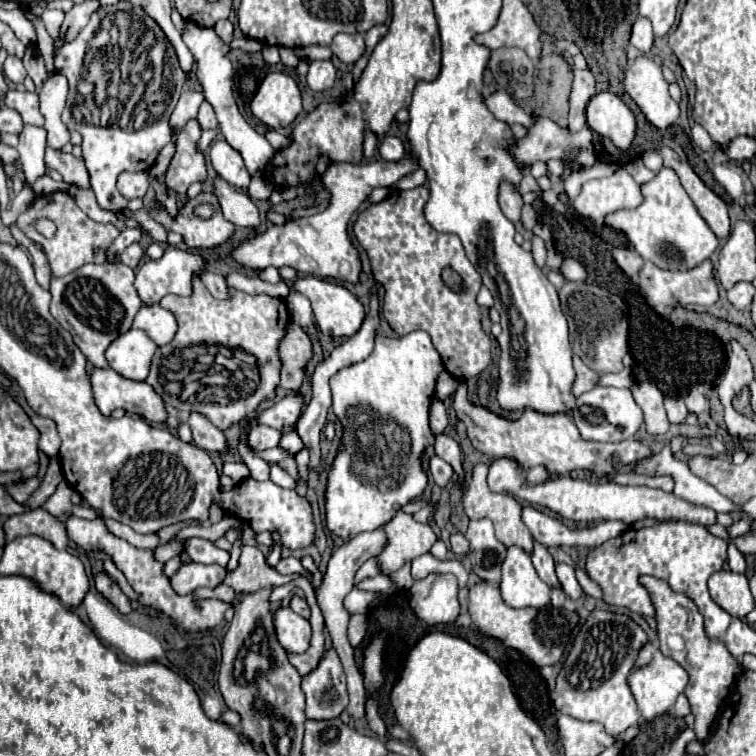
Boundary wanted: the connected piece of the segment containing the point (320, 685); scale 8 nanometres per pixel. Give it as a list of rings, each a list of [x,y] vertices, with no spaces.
[[[328,648],[320,664],[302,676],[302,692],[306,696],[306,718],[330,720],[342,714],[348,704],[346,674],[334,648]]]

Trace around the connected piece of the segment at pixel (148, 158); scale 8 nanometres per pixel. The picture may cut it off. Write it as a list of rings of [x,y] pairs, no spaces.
[[[70,104],[66,106],[66,112],[64,112],[62,120],[70,130],[78,130],[82,134],[82,138],[84,138],[82,156],[84,156],[84,162],[86,162],[86,168],[88,168],[88,174],[90,174],[92,190],[98,198],[98,206],[108,210],[108,212],[114,212],[114,214],[120,212],[120,208],[128,206],[128,200],[122,194],[118,194],[118,190],[116,190],[118,174],[124,172],[124,170],[130,170],[130,172],[148,170],[154,164],[158,152],[172,140],[168,120],[156,120],[154,124],[146,124],[140,130],[121,128],[117,124],[96,128],[96,126],[84,126],[84,122],[76,122],[72,118]]]

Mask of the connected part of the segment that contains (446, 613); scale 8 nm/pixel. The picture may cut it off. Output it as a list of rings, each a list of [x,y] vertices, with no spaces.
[[[430,574],[424,580],[414,580],[408,592],[412,610],[426,624],[450,624],[460,614],[454,574]]]

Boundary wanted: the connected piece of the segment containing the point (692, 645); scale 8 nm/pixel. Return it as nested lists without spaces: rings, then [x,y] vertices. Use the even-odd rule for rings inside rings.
[[[640,576],[640,584],[648,588],[648,594],[652,596],[652,604],[656,608],[656,632],[658,632],[662,654],[676,660],[690,676],[688,688],[684,690],[684,694],[692,706],[692,714],[696,716],[696,722],[694,722],[696,738],[702,740],[710,734],[712,724],[716,722],[728,694],[736,686],[736,680],[740,676],[738,662],[736,658],[732,658],[732,654],[726,650],[722,642],[708,638],[708,634],[704,632],[704,620],[696,604],[688,596],[684,596],[682,592],[672,592],[666,580],[656,580],[654,576]],[[668,636],[680,636],[684,640],[684,646],[680,650],[668,648]]]

